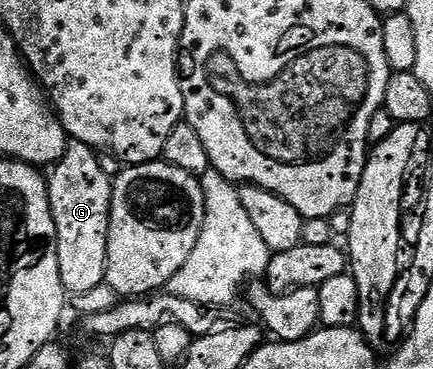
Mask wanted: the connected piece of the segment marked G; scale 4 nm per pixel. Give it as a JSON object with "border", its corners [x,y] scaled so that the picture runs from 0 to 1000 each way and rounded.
{"border":[[[164,382],[145,428],[106,472],[113,550],[132,604],[132,713],[141,724],[141,767],[164,799],[212,789],[247,756],[261,480],[238,461],[229,434],[233,425],[222,407],[185,382]]]}

